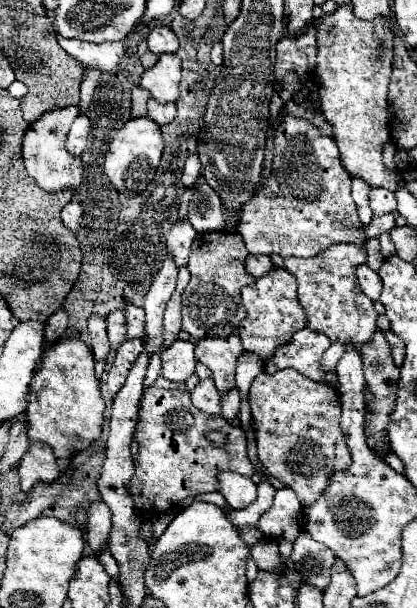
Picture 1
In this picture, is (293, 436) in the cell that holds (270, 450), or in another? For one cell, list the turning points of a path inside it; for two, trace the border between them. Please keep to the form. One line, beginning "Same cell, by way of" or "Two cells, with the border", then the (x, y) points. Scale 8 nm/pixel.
Same cell, by way of (274, 451)

